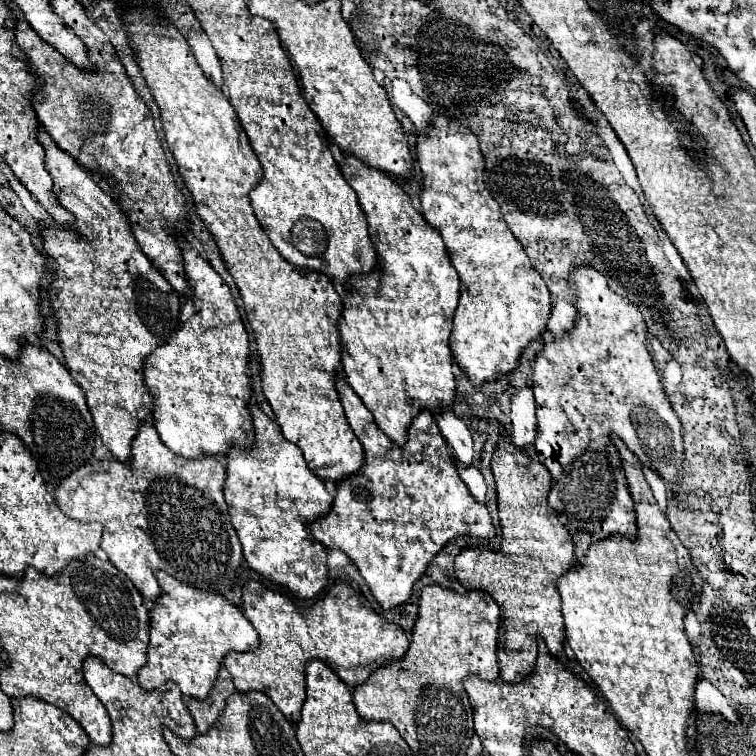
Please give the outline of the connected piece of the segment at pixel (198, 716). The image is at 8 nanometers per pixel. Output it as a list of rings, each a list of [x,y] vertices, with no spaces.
[[[221,666],[215,688],[207,696],[207,700],[193,700],[191,698],[187,702],[187,708],[189,708],[189,712],[191,712],[193,720],[195,720],[195,726],[197,726],[199,734],[205,734],[215,724],[219,714],[223,714],[223,710],[225,710],[227,698],[233,692],[235,692],[235,686],[231,682],[231,674],[227,672],[225,666]]]

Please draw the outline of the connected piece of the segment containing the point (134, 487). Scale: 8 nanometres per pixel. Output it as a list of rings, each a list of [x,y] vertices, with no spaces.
[[[141,424],[139,434],[131,444],[131,454],[131,464],[103,460],[97,464],[81,466],[79,470],[75,470],[75,474],[71,474],[71,478],[65,478],[55,490],[55,500],[63,514],[77,518],[79,522],[103,524],[103,552],[113,562],[113,566],[119,568],[135,584],[135,588],[147,602],[155,602],[161,596],[161,586],[155,576],[157,570],[171,574],[179,582],[191,582],[191,586],[199,590],[217,592],[229,598],[233,580],[239,580],[243,550],[223,498],[223,484],[227,474],[221,462],[211,456],[205,456],[199,462],[175,456],[161,442],[157,430],[151,424]]]

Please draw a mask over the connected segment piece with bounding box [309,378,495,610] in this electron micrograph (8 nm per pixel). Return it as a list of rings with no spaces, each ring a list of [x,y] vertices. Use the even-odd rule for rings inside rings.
[[[343,378],[337,380],[337,390],[341,396],[341,404],[345,408],[345,416],[355,436],[363,444],[365,466],[357,476],[351,476],[337,486],[337,496],[333,500],[331,512],[323,518],[317,518],[309,526],[309,530],[319,542],[323,542],[325,548],[343,550],[359,568],[379,606],[383,610],[391,610],[403,606],[411,598],[413,584],[421,580],[429,562],[433,562],[433,558],[443,550],[443,546],[449,540],[461,536],[493,540],[495,526],[491,522],[487,506],[479,504],[459,478],[457,466],[451,456],[451,448],[443,442],[443,436],[439,434],[439,428],[431,414],[429,418],[415,418],[411,422],[407,444],[399,448],[379,430],[379,426],[373,420],[373,414],[365,408],[361,398],[355,392],[351,392],[351,386]]]

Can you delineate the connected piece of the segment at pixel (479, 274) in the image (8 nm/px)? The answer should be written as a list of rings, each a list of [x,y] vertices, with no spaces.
[[[435,114],[433,130],[429,134],[419,134],[417,138],[417,160],[425,176],[425,188],[421,192],[423,218],[439,230],[449,260],[461,278],[461,298],[453,314],[453,332],[449,346],[459,368],[467,374],[475,388],[485,382],[495,382],[499,376],[519,368],[519,360],[529,342],[543,336],[551,316],[551,294],[541,278],[541,274],[531,264],[519,240],[511,234],[507,224],[503,224],[501,210],[483,184],[483,154],[479,150],[477,138],[467,126],[447,120],[443,114]]]

